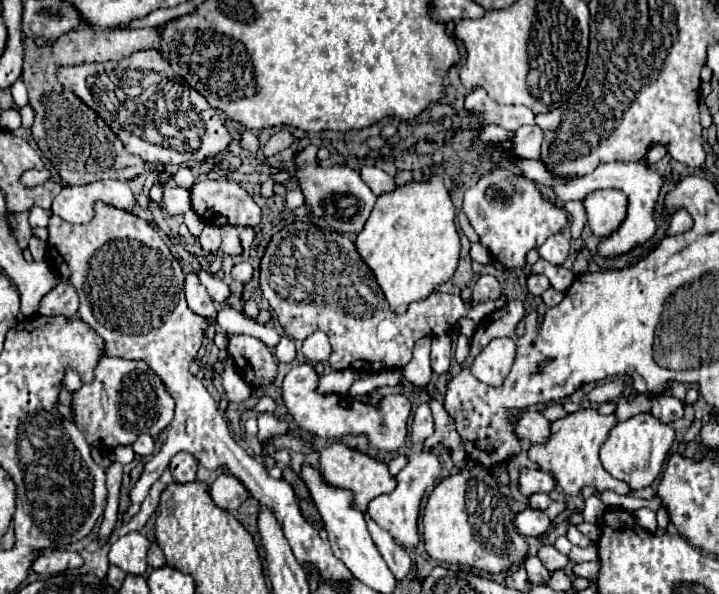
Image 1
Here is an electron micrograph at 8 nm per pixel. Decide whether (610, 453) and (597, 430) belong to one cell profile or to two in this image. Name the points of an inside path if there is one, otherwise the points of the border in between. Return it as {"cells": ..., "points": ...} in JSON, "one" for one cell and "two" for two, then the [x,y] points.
{"cells":"two","points":[[618,422],[609,431],[609,436],[601,447],[600,460],[603,467],[614,477],[614,480],[625,482],[632,492]]}

